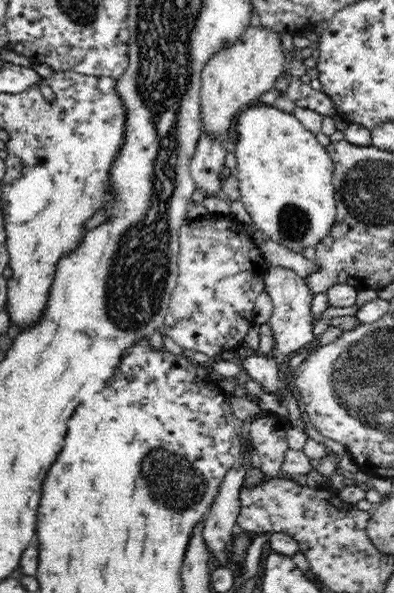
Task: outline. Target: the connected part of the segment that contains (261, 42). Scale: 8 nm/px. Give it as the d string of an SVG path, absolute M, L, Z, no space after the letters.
M251 25L234 43L220 49L207 62L201 74L201 116L203 129L219 141L228 139L228 131L238 113L251 107L261 95L274 88L287 66L286 49L278 31Z

